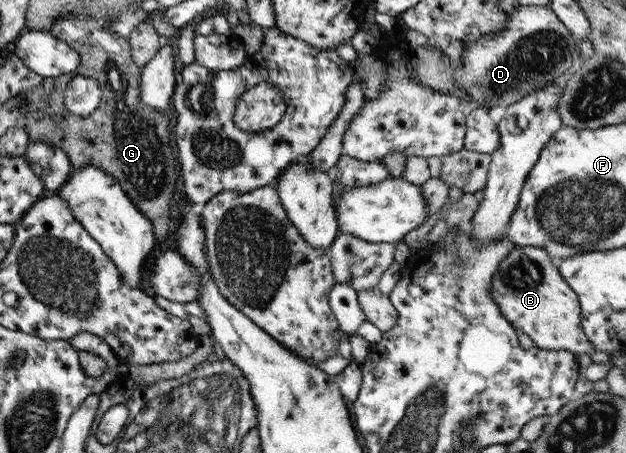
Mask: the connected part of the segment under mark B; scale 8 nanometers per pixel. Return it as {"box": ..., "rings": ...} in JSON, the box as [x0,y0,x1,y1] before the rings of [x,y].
{"box":[491,247,597,355],"rings":[[[536,247],[514,249],[496,269],[491,295],[502,315],[526,333],[540,351],[563,350],[574,355],[597,351],[581,326],[578,295],[562,277],[545,250]]]}

